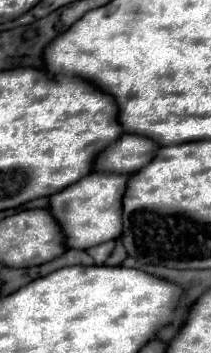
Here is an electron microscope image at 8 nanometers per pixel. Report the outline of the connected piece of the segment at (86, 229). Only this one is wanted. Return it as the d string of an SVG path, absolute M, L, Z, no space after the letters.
M93 172L89 178L81 178L73 186L61 190L61 194L51 196L51 210L57 214L61 226L65 226L65 234L69 234L69 248L89 248L107 240L115 240L123 230L121 218L121 202L131 174L117 172Z

